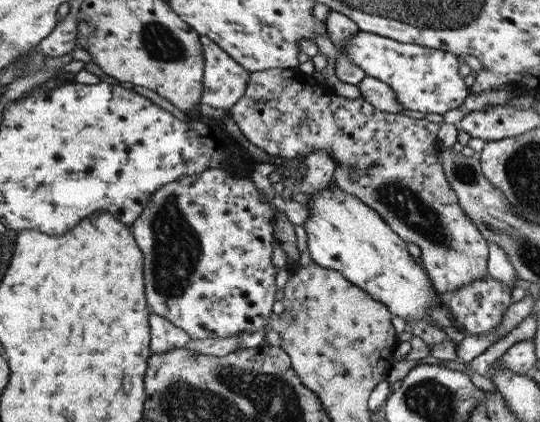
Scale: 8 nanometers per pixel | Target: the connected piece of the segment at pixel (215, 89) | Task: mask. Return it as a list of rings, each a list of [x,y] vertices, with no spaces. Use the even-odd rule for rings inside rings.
[[[199,36],[203,51],[202,91],[199,103],[228,110],[242,97],[249,71],[238,65],[211,39]]]

